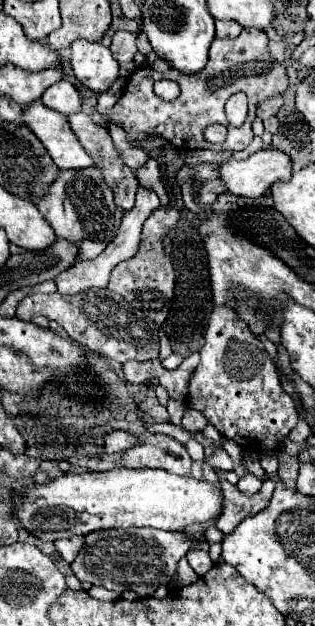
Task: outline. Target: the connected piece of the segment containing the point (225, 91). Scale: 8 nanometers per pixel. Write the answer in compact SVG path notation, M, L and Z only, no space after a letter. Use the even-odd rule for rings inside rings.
M243 29L241 35L235 39L215 39L209 49L209 63L199 73L187 75L177 69L159 73L153 71L151 67L135 69L127 81L125 93L113 105L113 109L109 109L103 115L103 121L107 125L115 123L121 129L125 129L127 139L131 141L133 147L139 147L139 143L145 137L163 137L179 149L243 151L253 139L251 123L255 119L257 105L269 97L281 95L289 83L285 67L269 55L267 43L269 39L261 29ZM159 79L173 79L179 83L181 93L175 101L163 101L155 95L153 83ZM239 91L245 91L249 97L249 115L241 127L233 127L225 115L225 101ZM213 123L221 123L229 131L223 147L209 147L209 143L203 137L203 129Z

